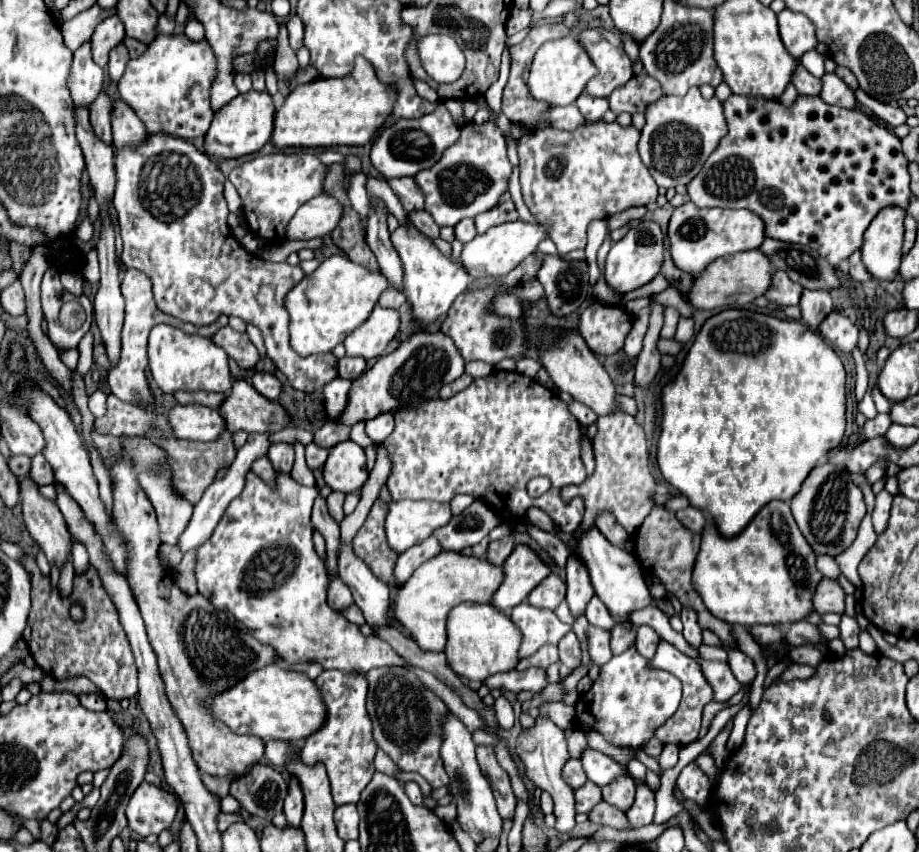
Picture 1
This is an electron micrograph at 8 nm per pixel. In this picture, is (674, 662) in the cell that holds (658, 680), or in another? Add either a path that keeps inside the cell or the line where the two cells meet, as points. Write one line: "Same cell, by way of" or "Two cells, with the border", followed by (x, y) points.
Two cells, with the border (649, 662), (652, 669), (673, 673), (681, 681), (683, 687), (683, 695), (681, 696), (678, 710), (653, 732), (653, 736)

